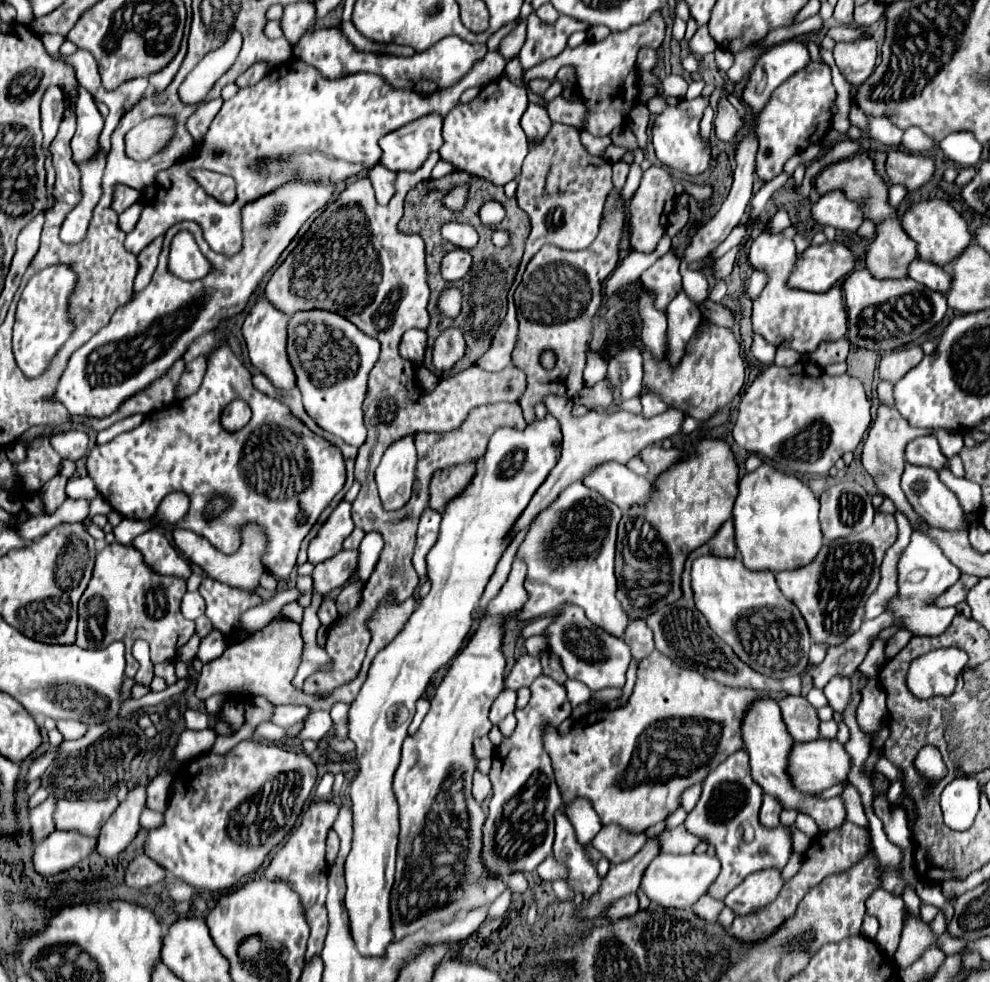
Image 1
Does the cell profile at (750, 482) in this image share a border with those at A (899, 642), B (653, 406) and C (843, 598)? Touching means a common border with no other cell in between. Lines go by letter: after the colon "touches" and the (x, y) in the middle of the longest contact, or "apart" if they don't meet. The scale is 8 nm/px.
A: apart
B: apart
C: touches (803, 566)

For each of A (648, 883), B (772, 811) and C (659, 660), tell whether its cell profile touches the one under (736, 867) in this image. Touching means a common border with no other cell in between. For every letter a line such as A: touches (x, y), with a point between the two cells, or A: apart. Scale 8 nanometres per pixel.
A: touches (718, 873)
B: touches (759, 818)
C: touches (721, 762)

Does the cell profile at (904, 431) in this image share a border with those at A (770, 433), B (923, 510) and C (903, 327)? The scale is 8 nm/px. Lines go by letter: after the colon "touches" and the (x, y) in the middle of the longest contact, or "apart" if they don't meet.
A: touches (867, 430)
B: touches (905, 494)
C: apart

